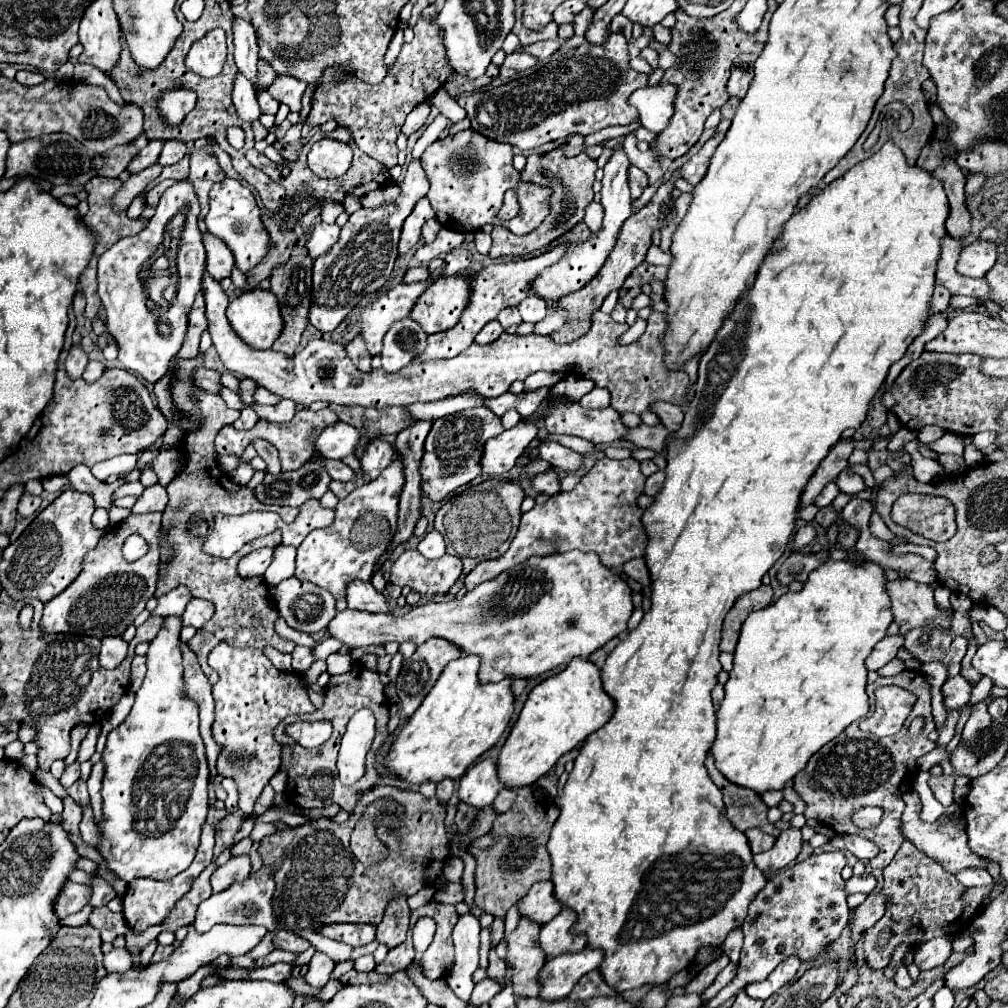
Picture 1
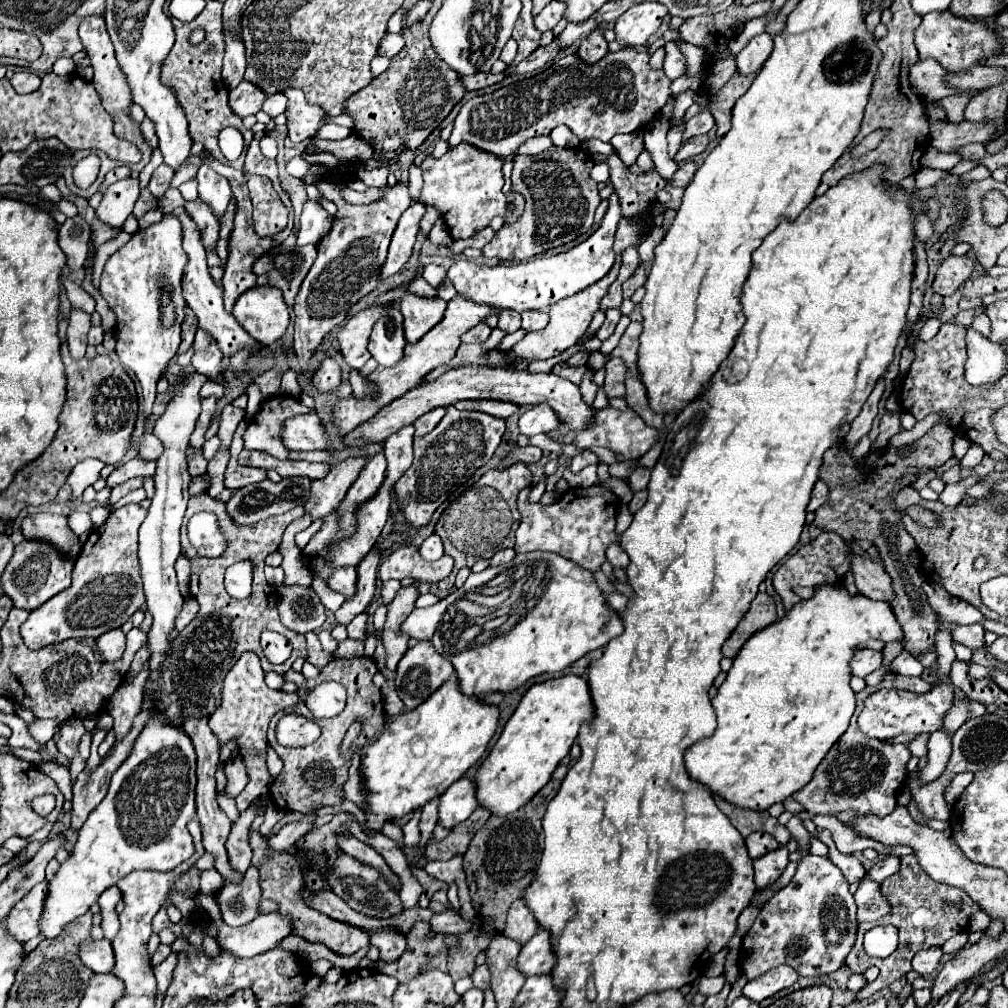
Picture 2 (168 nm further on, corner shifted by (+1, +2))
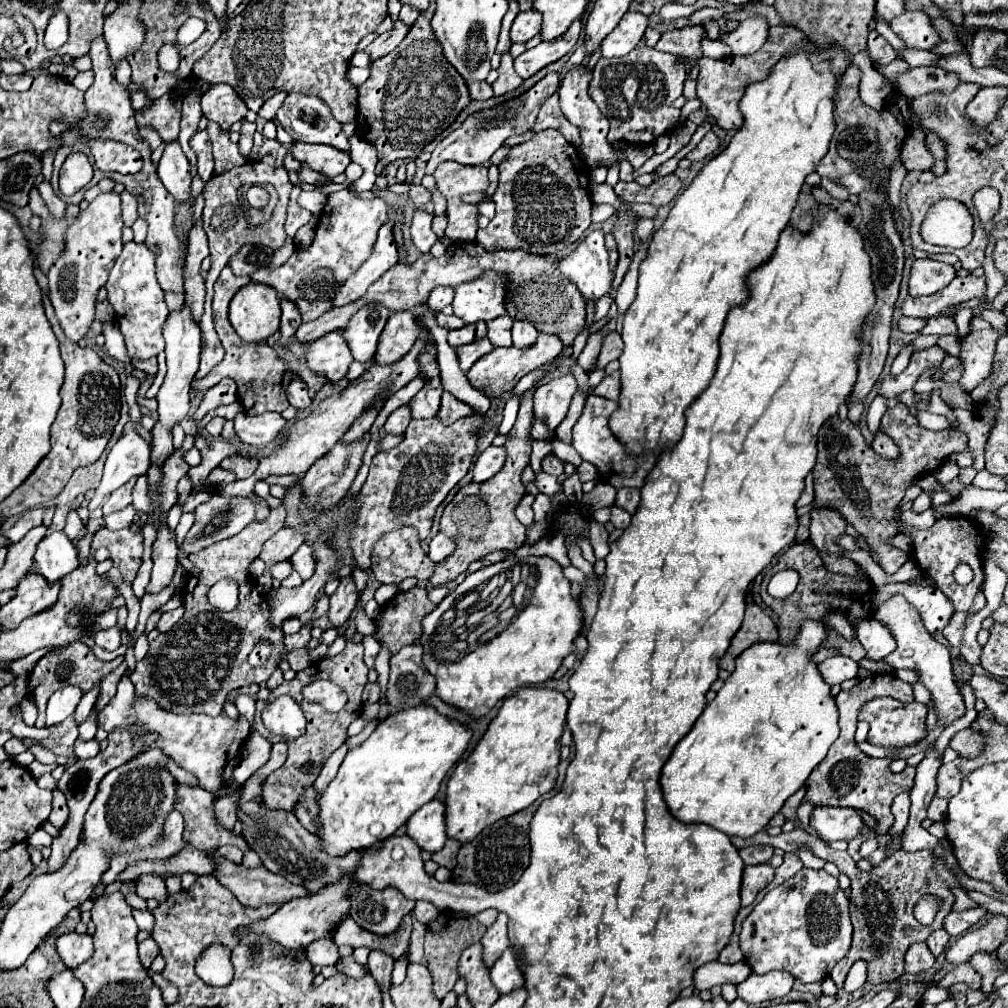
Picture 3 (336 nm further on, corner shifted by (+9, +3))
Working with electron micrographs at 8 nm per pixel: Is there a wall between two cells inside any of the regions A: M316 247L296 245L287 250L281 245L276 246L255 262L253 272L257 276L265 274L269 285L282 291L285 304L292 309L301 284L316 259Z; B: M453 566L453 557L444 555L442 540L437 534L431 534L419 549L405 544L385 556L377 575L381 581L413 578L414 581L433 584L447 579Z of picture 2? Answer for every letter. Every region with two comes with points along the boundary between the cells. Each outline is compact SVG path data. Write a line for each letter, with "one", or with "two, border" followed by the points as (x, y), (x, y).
A: one
B: two, border (418, 549), (418, 553), (427, 560), (438, 559), (443, 554)

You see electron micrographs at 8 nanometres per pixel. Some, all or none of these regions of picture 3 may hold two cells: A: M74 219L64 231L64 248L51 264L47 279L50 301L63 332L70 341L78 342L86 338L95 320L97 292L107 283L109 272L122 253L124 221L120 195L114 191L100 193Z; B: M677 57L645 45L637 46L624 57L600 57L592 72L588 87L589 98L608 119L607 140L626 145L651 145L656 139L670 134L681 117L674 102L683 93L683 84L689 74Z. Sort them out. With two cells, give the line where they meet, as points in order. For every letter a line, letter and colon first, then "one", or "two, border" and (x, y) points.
A: one
B: one

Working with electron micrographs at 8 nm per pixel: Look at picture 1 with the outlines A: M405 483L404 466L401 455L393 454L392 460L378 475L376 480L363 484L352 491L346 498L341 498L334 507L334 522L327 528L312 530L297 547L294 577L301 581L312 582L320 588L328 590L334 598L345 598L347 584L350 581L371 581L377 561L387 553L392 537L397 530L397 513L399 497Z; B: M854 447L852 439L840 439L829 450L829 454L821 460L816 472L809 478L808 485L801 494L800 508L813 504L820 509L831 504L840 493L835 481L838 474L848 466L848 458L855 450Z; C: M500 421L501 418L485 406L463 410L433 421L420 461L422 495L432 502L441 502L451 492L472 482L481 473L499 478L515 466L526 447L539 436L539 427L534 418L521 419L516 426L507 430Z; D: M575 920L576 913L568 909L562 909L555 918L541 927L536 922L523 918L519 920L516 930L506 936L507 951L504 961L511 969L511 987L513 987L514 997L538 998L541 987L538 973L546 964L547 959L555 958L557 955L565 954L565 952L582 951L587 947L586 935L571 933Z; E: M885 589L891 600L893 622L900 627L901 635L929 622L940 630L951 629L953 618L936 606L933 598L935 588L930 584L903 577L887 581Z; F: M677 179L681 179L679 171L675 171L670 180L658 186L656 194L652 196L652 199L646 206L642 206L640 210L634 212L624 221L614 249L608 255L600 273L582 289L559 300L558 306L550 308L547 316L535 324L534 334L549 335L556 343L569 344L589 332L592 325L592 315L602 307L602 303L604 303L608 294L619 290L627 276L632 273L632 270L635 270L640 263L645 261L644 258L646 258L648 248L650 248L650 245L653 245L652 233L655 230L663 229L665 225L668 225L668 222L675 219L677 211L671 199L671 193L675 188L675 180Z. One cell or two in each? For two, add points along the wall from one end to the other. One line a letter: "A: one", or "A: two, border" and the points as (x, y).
A: one
B: two, border (834, 481), (830, 481), (817, 494), (813, 503)
C: two, border (504, 431), (497, 436), (491, 437), (483, 445), (480, 458), (481, 472)
D: two, border (541, 927), (537, 941), (547, 958)
E: one
F: two, border (548, 312), (554, 312), (559, 309), (566, 312), (564, 324), (549, 335)

